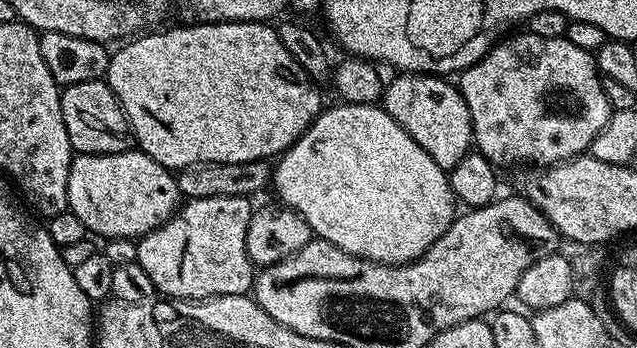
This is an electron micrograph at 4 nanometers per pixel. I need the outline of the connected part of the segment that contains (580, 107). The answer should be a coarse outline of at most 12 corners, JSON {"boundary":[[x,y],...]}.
{"boundary":[[499,39],[456,79],[489,163],[589,152],[612,112],[591,52]]}

